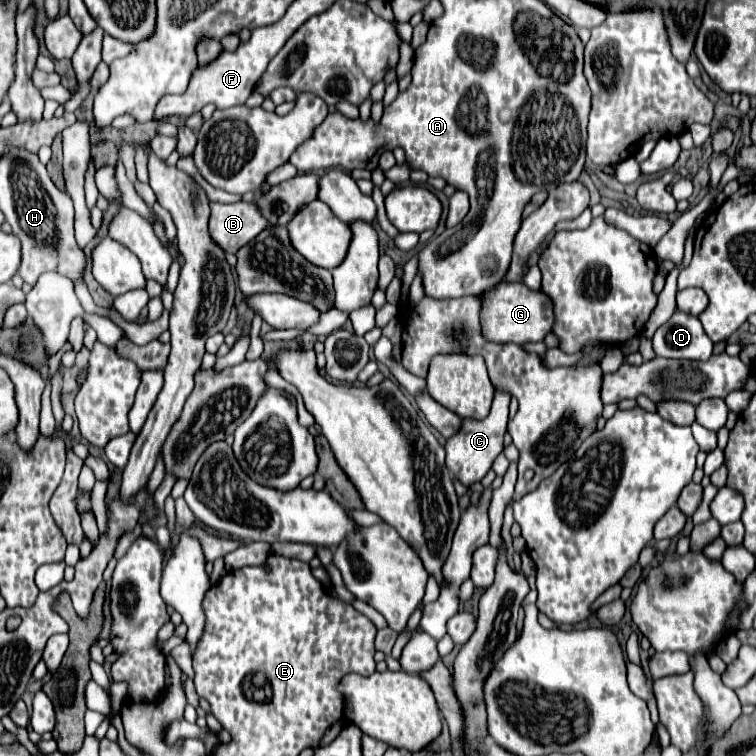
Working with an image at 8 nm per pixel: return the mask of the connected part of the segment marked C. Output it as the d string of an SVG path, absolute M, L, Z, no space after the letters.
M496 391L490 415L482 421L474 421L474 419L464 421L462 429L446 441L446 467L450 469L454 479L458 479L464 487L478 483L490 471L494 459L502 453L504 433L508 423L508 403L510 403L510 395Z

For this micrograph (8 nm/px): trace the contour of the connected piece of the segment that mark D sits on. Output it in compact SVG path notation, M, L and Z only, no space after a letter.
M676 311L654 335L654 353L668 359L708 359L712 355L712 341L704 333L700 319Z

